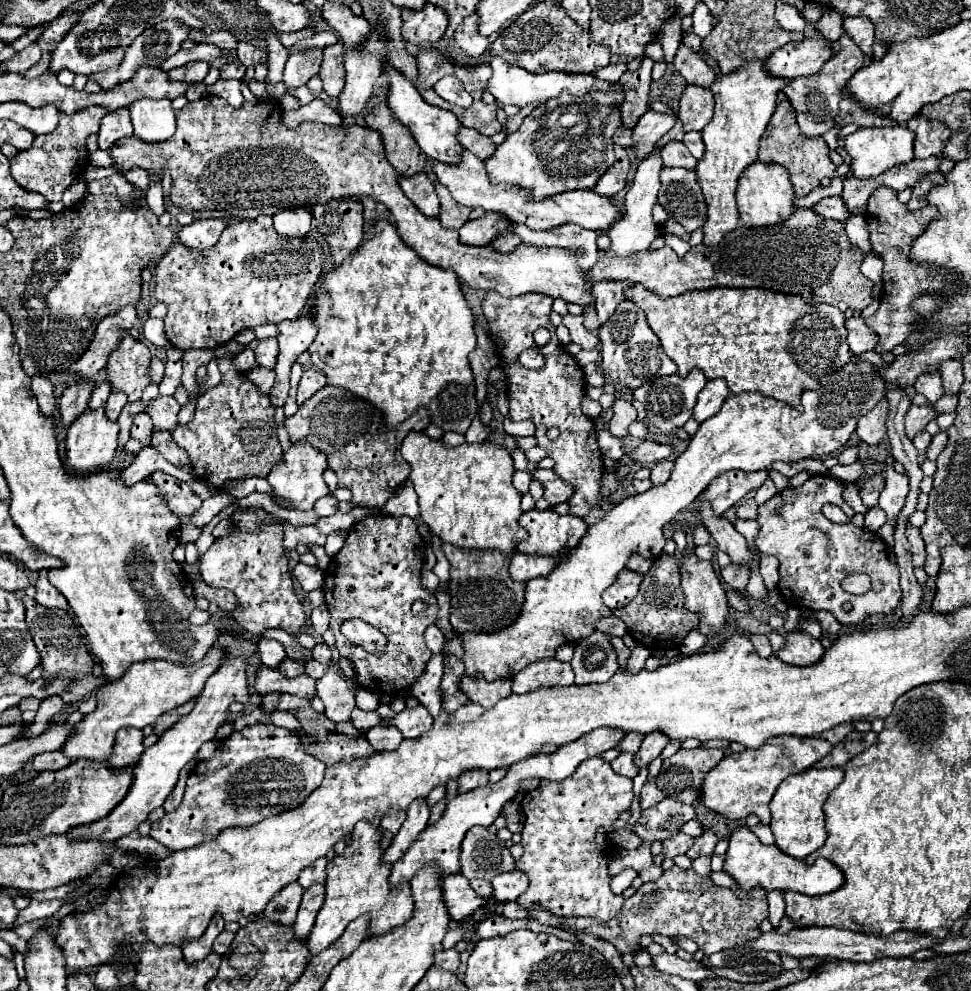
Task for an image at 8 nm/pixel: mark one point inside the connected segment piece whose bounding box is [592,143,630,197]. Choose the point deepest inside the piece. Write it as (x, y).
(614, 179)

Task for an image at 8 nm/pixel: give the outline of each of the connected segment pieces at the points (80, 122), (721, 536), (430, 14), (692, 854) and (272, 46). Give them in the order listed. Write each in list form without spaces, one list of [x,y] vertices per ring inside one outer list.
[[[86,107],[74,115],[60,113],[60,123],[52,133],[36,137],[28,151],[18,151],[18,155],[10,161],[10,173],[14,181],[32,193],[44,195],[46,201],[60,201],[66,187],[82,177],[88,165],[86,137],[98,131],[98,123],[104,115],[104,107]]]
[[[710,503],[700,505],[700,517],[702,517],[702,523],[706,525],[706,529],[710,531],[710,535],[714,537],[720,551],[728,553],[730,559],[738,565],[740,563],[748,563],[750,567],[754,565],[752,553],[746,547],[746,539],[734,529],[734,525],[728,519],[714,515]]]
[[[426,3],[424,9],[402,11],[402,37],[404,41],[416,45],[416,47],[428,47],[442,39],[446,27],[448,27],[448,15],[440,11],[436,5]]]
[[[706,829],[704,835],[696,839],[696,843],[692,845],[692,849],[690,849],[686,855],[688,855],[690,859],[696,859],[696,857],[700,857],[700,855],[712,855],[716,843],[718,843],[718,837],[716,837],[710,829]]]
[[[274,29],[264,31],[264,41],[266,41],[266,51],[268,51],[268,83],[280,83],[282,81],[282,71],[284,63],[288,59],[288,49],[278,41],[278,35]]]

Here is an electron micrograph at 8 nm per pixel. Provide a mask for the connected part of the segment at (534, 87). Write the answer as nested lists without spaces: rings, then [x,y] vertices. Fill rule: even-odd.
[[[494,57],[490,61],[490,67],[492,67],[492,77],[488,79],[488,85],[486,85],[486,91],[490,91],[494,97],[496,97],[496,103],[500,103],[502,107],[504,105],[518,105],[518,107],[526,107],[528,103],[534,103],[534,101],[548,101],[552,97],[558,97],[564,89],[568,89],[572,95],[586,95],[592,87],[600,89],[600,91],[616,91],[620,89],[618,83],[608,83],[608,81],[602,81],[602,79],[596,79],[592,75],[586,75],[586,73],[580,73],[580,75],[574,75],[574,73],[558,73],[558,71],[552,71],[552,73],[540,73],[540,75],[534,75],[522,67],[516,67],[516,65],[510,65],[498,57]]]

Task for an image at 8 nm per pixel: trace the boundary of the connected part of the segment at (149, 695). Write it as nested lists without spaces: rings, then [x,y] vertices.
[[[214,645],[204,655],[204,659],[194,665],[176,665],[176,663],[168,663],[162,659],[132,663],[120,677],[120,681],[106,683],[104,687],[100,687],[96,691],[96,699],[98,699],[96,711],[86,715],[76,725],[78,733],[66,741],[66,745],[62,747],[62,753],[66,757],[70,757],[72,761],[76,761],[76,759],[108,761],[108,757],[112,755],[112,745],[114,745],[114,737],[116,737],[118,729],[130,727],[130,725],[144,729],[146,725],[154,723],[162,713],[166,713],[174,707],[180,707],[186,701],[190,701],[192,697],[196,697],[204,689],[206,679],[214,671],[218,671],[224,657],[226,657],[224,647]]]

